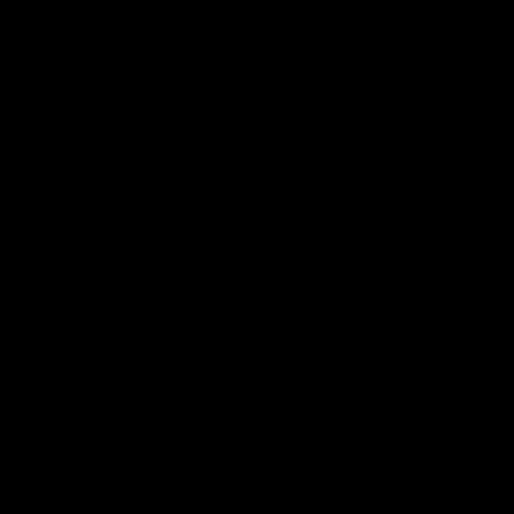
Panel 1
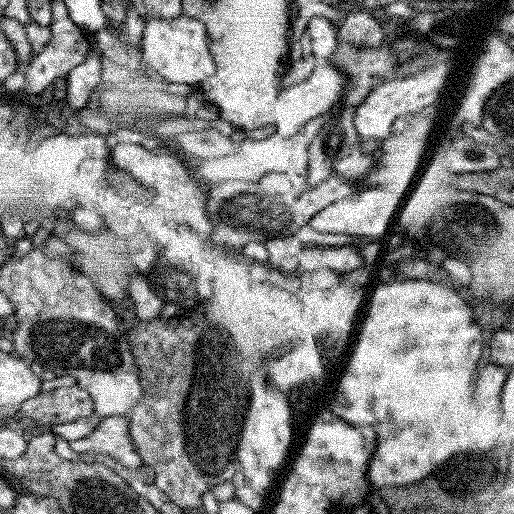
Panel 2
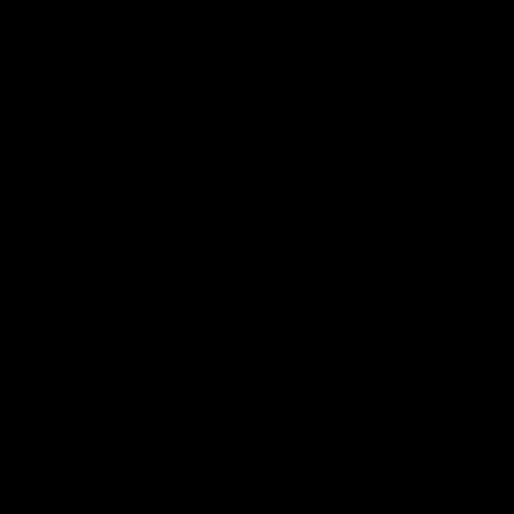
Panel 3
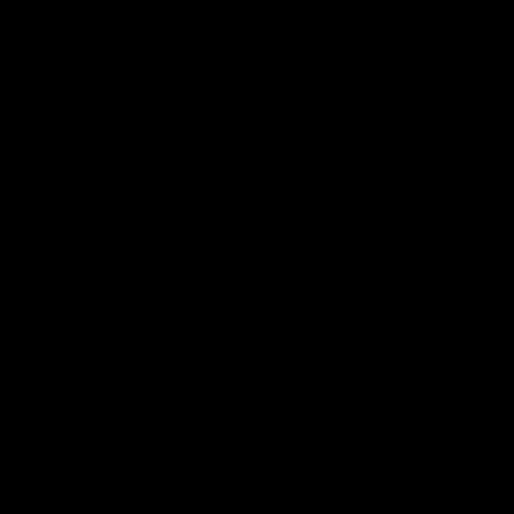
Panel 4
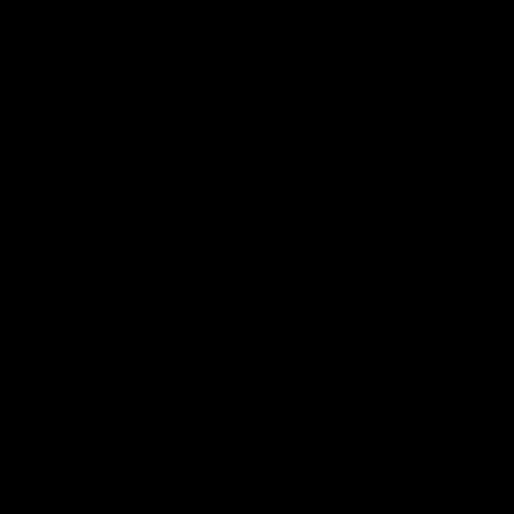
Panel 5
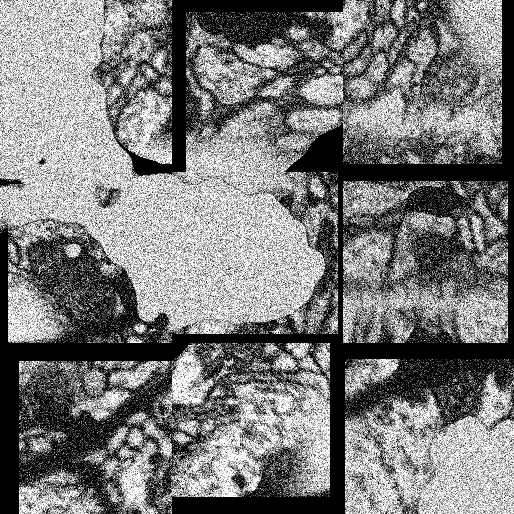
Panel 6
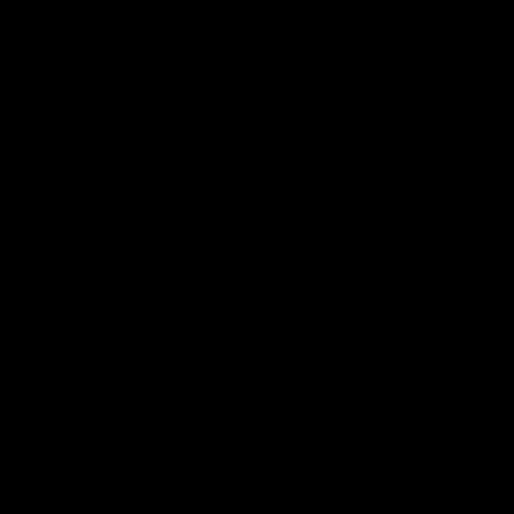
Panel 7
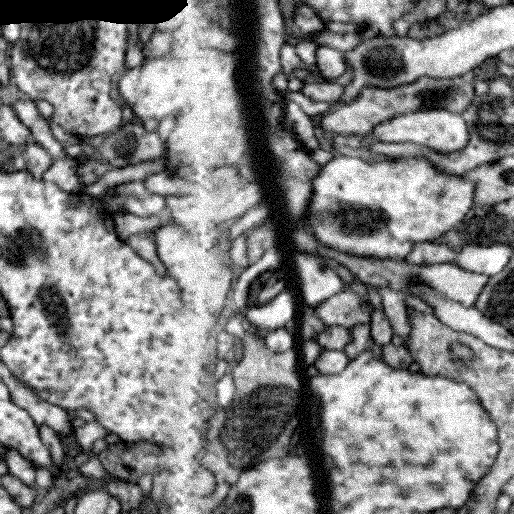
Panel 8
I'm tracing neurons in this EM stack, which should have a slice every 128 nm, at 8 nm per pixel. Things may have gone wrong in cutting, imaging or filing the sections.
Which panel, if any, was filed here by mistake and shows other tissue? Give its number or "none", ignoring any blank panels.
none

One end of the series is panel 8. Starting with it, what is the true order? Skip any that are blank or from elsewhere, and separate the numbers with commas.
8, 2, 6

